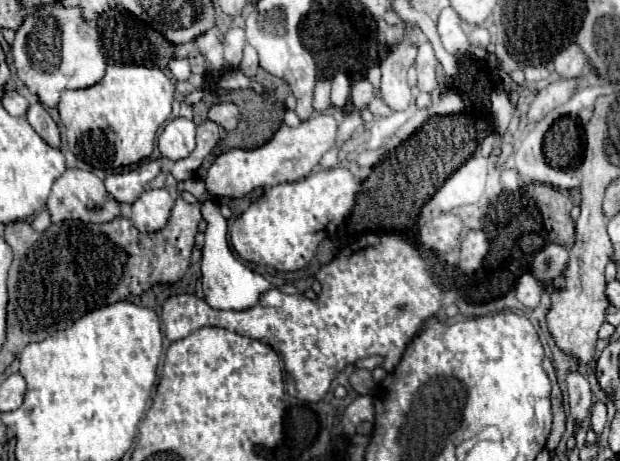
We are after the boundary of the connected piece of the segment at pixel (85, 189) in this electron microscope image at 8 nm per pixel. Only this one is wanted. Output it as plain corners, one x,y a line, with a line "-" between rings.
68,169
60,179
54,181
52,195
46,203
52,223
62,223
66,219
80,219
84,223
106,223
120,215
120,205
108,197
104,183
90,171

